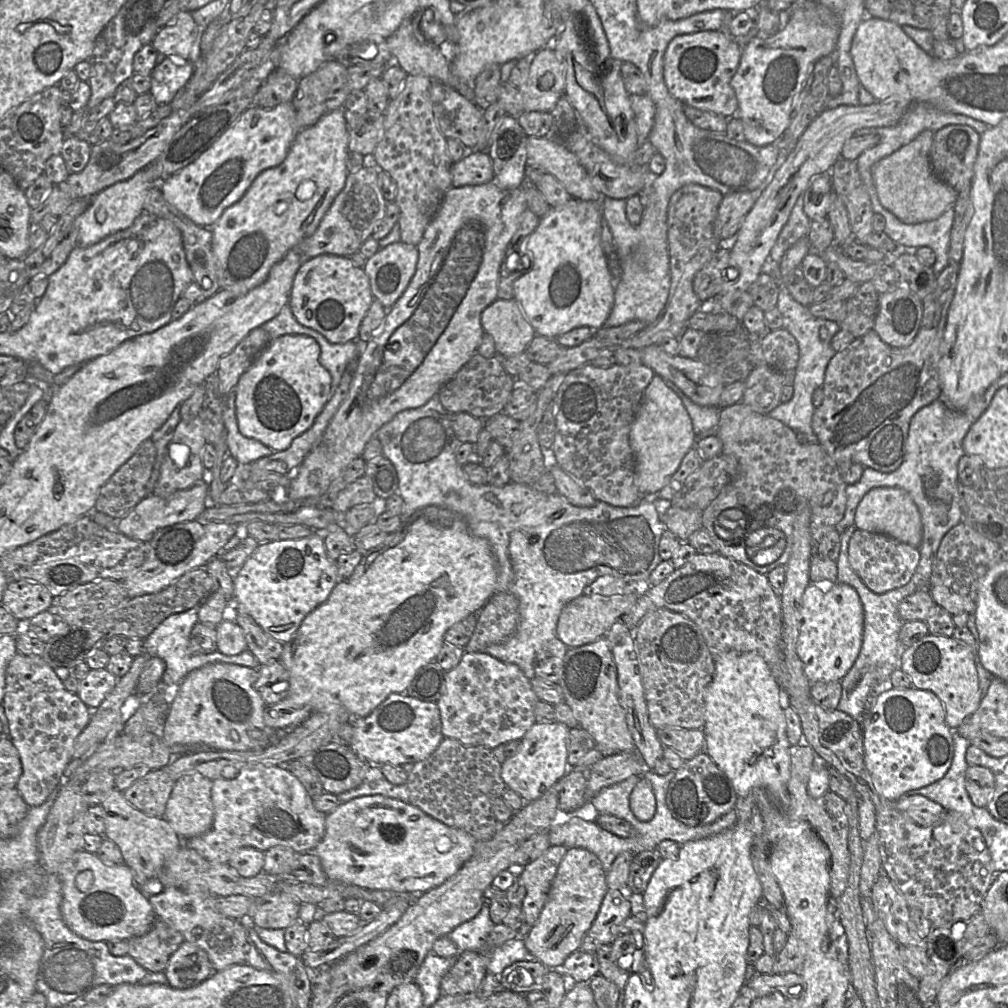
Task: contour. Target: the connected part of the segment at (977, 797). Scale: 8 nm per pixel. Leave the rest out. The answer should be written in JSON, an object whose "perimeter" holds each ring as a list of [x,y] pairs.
{"perimeter":[[[969,765],[965,773],[965,788],[975,806],[987,807],[995,788],[992,771],[983,766]]]}

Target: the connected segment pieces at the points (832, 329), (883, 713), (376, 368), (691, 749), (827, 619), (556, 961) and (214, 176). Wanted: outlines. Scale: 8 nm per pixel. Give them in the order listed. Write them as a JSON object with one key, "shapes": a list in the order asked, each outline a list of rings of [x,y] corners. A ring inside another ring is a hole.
{"shapes":[[[[785,286],[780,288],[776,307],[782,315],[783,328],[790,332],[797,341],[799,359],[795,368],[792,398],[788,402],[780,403],[768,415],[795,432],[803,433],[808,443],[817,444],[819,441],[812,428],[812,417],[815,411],[812,396],[817,388],[823,386],[826,368],[836,353],[831,346],[831,340],[840,330],[840,325],[835,321],[813,316],[809,307],[798,303]]],[[[915,687],[891,688],[882,692],[870,711],[861,719],[864,736],[864,761],[876,790],[886,799],[897,801],[906,792],[923,788],[945,776],[954,756],[953,731],[945,721],[945,708],[932,692]]],[[[525,178],[520,187],[511,190],[502,189],[497,186],[494,181],[490,181],[481,185],[465,185],[461,187],[452,186],[446,191],[436,214],[427,225],[420,242],[416,245],[418,250],[418,261],[415,273],[402,295],[398,298],[394,305],[387,310],[381,327],[371,337],[371,339],[366,344],[366,348],[360,354],[359,364],[354,378],[350,384],[346,398],[328,424],[320,440],[306,455],[299,467],[292,468],[287,473],[290,479],[290,483],[287,488],[287,498],[289,500],[295,501],[310,497],[320,497],[324,495],[327,492],[330,484],[339,477],[339,475],[348,466],[348,464],[355,458],[361,457],[367,442],[372,437],[375,437],[376,432],[385,423],[390,421],[397,413],[409,408],[418,408],[423,406],[432,397],[437,396],[440,388],[446,382],[448,382],[477,351],[477,348],[484,334],[484,330],[481,325],[481,314],[488,305],[497,299],[498,283],[500,279],[502,263],[507,254],[510,253],[509,245],[519,227],[520,218],[524,211],[528,209],[528,203],[526,199],[526,184],[534,185],[527,178]],[[313,471],[317,472],[320,476],[320,480],[317,486],[311,486],[309,484],[309,475]]],[[[666,727],[656,729],[656,734],[663,747],[677,751],[686,760],[704,752],[705,735],[702,729]]],[[[843,583],[817,587],[809,584],[806,588],[801,607],[801,620],[797,640],[797,654],[803,663],[805,676],[813,684],[819,681],[841,681],[857,660],[863,641],[864,610],[857,591]]],[[[569,848],[552,881],[538,920],[524,936],[524,943],[535,958],[550,969],[560,970],[566,958],[578,950],[591,927],[608,890],[606,872],[598,857],[585,848]]],[[[292,101],[273,108],[251,105],[196,160],[161,181],[163,197],[198,226],[211,227],[262,171],[285,160],[299,131]]]]}

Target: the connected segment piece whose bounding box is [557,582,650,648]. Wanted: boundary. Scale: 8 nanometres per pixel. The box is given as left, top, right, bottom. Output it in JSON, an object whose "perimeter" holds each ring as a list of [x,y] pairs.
{"perimeter":[[[648,582],[643,584],[637,584],[637,589],[632,593],[622,594],[622,595],[613,595],[610,597],[604,597],[600,595],[586,596],[581,595],[580,597],[572,600],[564,606],[559,616],[557,623],[557,637],[568,647],[579,647],[591,642],[596,641],[600,637],[605,636],[611,626],[618,620],[620,617],[628,613],[632,607],[636,604],[639,597],[650,587]]]}

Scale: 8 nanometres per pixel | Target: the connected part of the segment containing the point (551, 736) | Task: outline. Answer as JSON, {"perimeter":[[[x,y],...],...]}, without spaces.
{"perimeter":[[[535,723],[521,740],[517,753],[507,758],[501,766],[501,777],[525,803],[540,798],[549,788],[564,777],[569,770],[567,743],[570,729],[563,723]]]}

